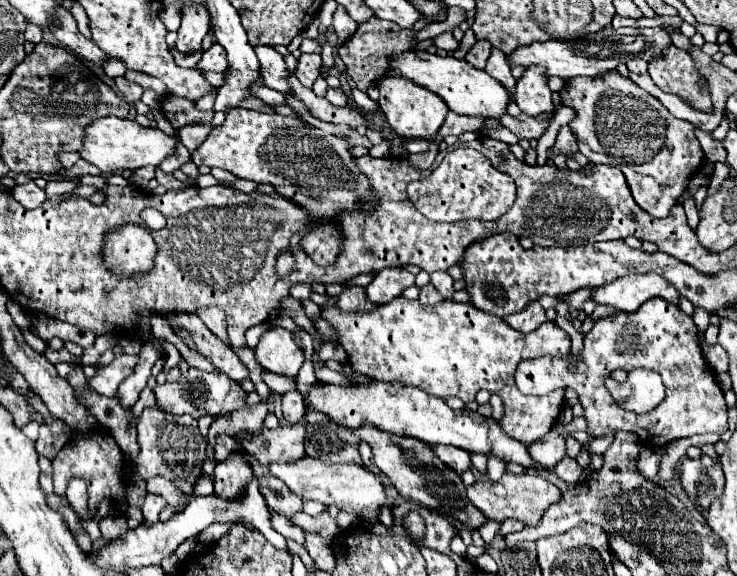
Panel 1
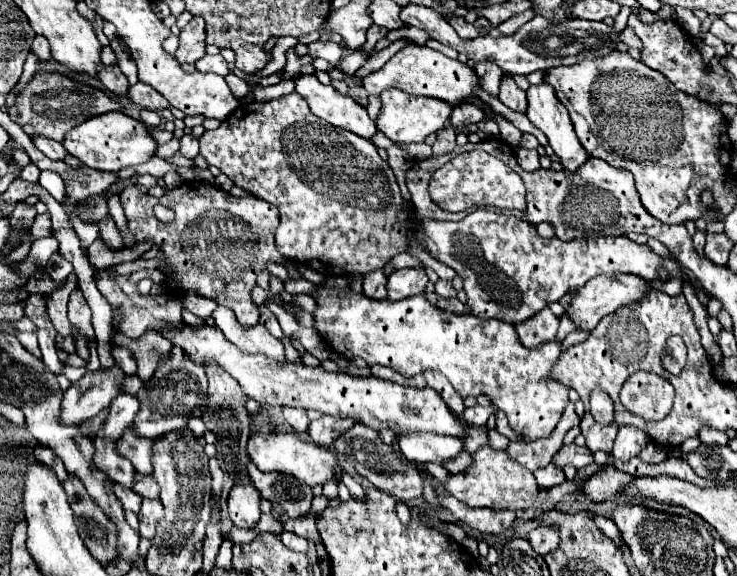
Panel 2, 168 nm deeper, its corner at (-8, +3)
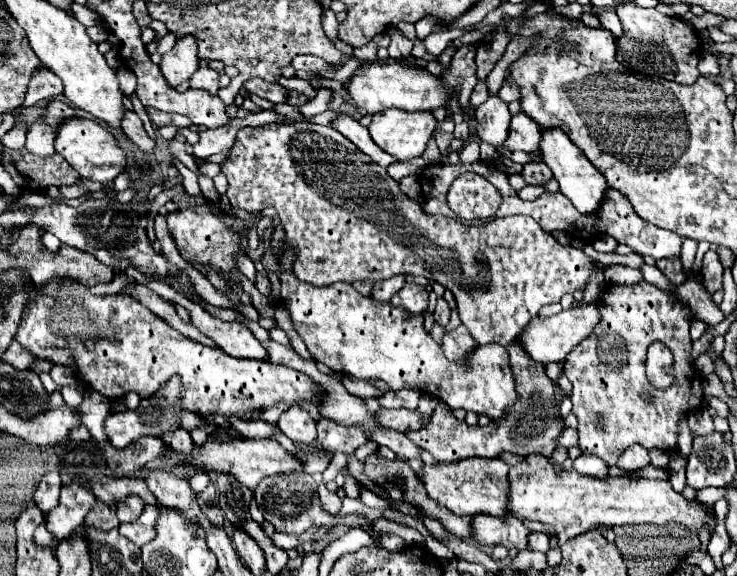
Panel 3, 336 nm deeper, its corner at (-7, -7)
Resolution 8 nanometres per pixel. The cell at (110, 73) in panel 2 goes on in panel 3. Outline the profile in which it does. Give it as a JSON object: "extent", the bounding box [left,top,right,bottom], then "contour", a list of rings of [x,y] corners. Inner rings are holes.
{"extent":[122,112,156,154],"contour":[[[126,112],[124,116],[124,122],[122,122],[122,128],[124,128],[124,134],[140,148],[144,150],[146,154],[156,154],[156,142],[148,136],[148,132],[144,130],[144,124],[142,120],[138,118],[136,112]]]}

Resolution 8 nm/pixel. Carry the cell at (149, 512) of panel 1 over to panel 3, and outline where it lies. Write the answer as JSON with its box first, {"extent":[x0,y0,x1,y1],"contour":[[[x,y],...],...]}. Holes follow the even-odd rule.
{"extent":[118,506,160,546],"contour":[[[146,506],[146,510],[142,512],[142,516],[138,520],[120,524],[118,532],[122,536],[126,536],[130,542],[134,542],[136,546],[144,546],[150,540],[154,540],[154,536],[156,536],[156,516],[158,514],[160,512],[156,506]]]}

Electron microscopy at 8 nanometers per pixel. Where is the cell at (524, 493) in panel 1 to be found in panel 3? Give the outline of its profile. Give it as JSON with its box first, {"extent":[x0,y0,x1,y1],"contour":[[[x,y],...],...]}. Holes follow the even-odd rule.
{"extent":[416,458,508,516],"contour":[[[464,458],[456,464],[424,464],[416,478],[424,484],[428,496],[454,514],[492,514],[506,516],[508,502],[508,464],[500,458]]]}

